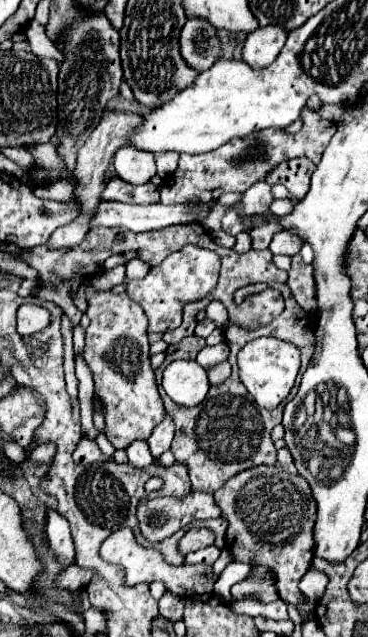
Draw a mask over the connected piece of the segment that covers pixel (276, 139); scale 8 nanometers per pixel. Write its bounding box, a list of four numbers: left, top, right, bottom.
[161,107,335,205]

